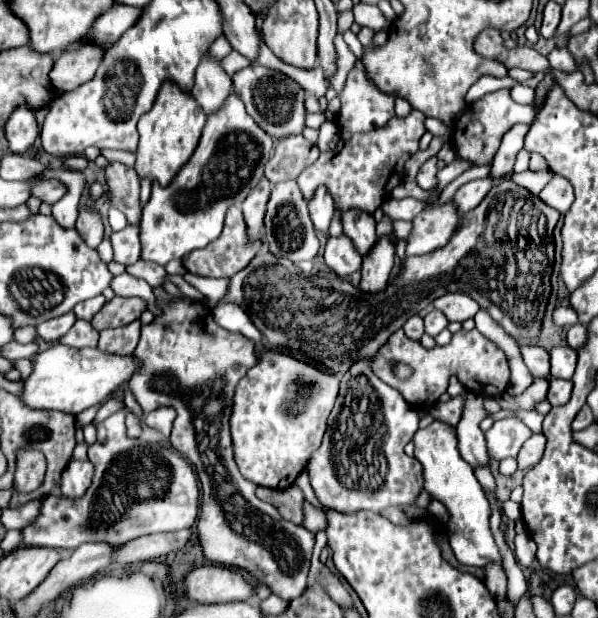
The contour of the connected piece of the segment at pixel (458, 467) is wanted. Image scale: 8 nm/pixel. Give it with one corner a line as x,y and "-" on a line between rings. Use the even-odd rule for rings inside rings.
435,420
427,428
419,428
413,436
415,442
415,458
423,464
423,476
425,476
425,490
441,500
451,518
447,522
449,528
449,544
461,564
483,568
485,564
493,560
501,560
499,548
495,544
491,526
489,526
489,516
491,516
491,506
485,498
485,492
477,478
473,476
473,466
469,466
459,450
457,450
457,436
455,430
449,428
447,424

